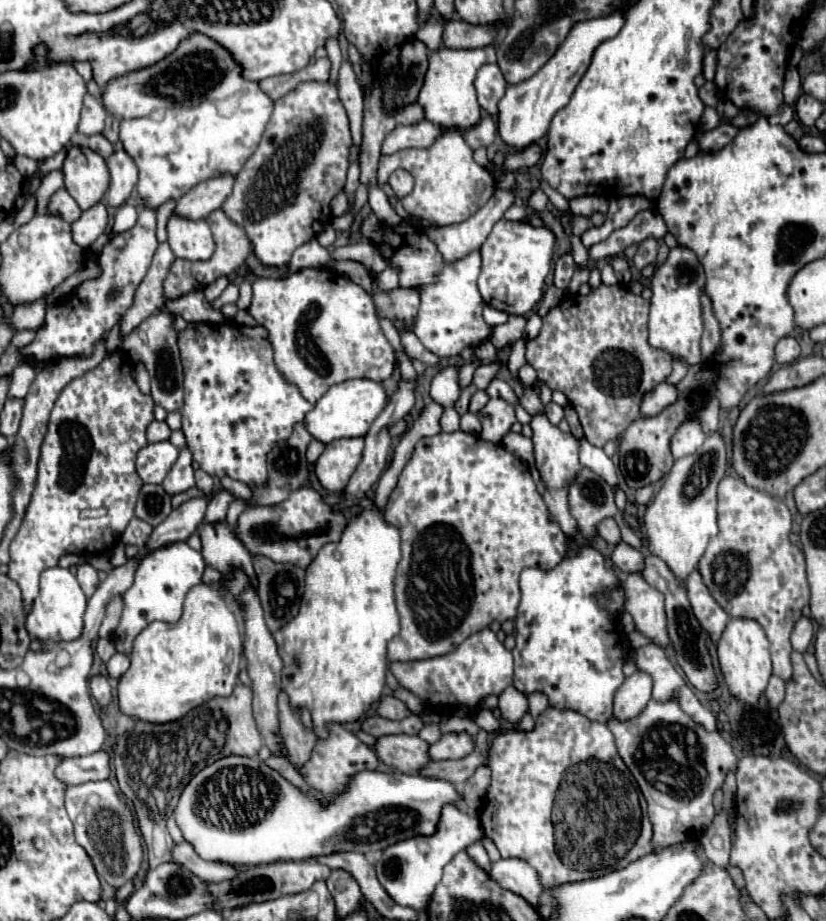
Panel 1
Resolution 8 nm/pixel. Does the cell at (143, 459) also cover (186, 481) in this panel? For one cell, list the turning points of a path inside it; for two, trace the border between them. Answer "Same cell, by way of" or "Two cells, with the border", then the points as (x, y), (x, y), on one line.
Two cells, with the border (162, 484), (162, 482), (166, 479), (166, 476), (169, 474), (171, 467), (173, 467), (175, 461), (177, 461), (177, 459), (179, 458), (180, 450)

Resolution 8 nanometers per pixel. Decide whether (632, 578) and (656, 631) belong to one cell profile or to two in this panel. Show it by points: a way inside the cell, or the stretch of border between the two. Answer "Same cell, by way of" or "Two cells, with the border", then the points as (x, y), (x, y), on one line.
Same cell, by way of (644, 604), (651, 615)

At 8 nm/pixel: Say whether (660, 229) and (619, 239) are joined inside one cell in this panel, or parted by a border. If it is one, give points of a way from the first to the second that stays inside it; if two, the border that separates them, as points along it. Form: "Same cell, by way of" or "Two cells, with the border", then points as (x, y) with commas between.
Same cell, by way of (644, 231)

